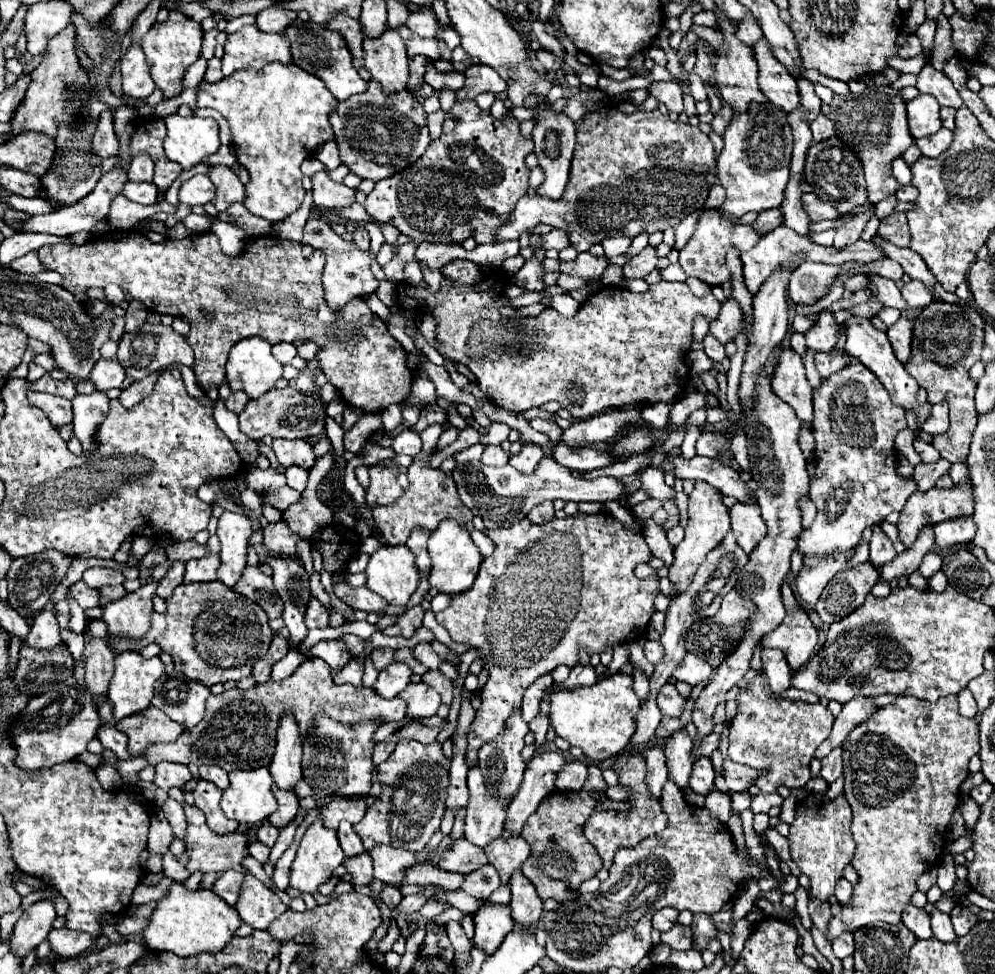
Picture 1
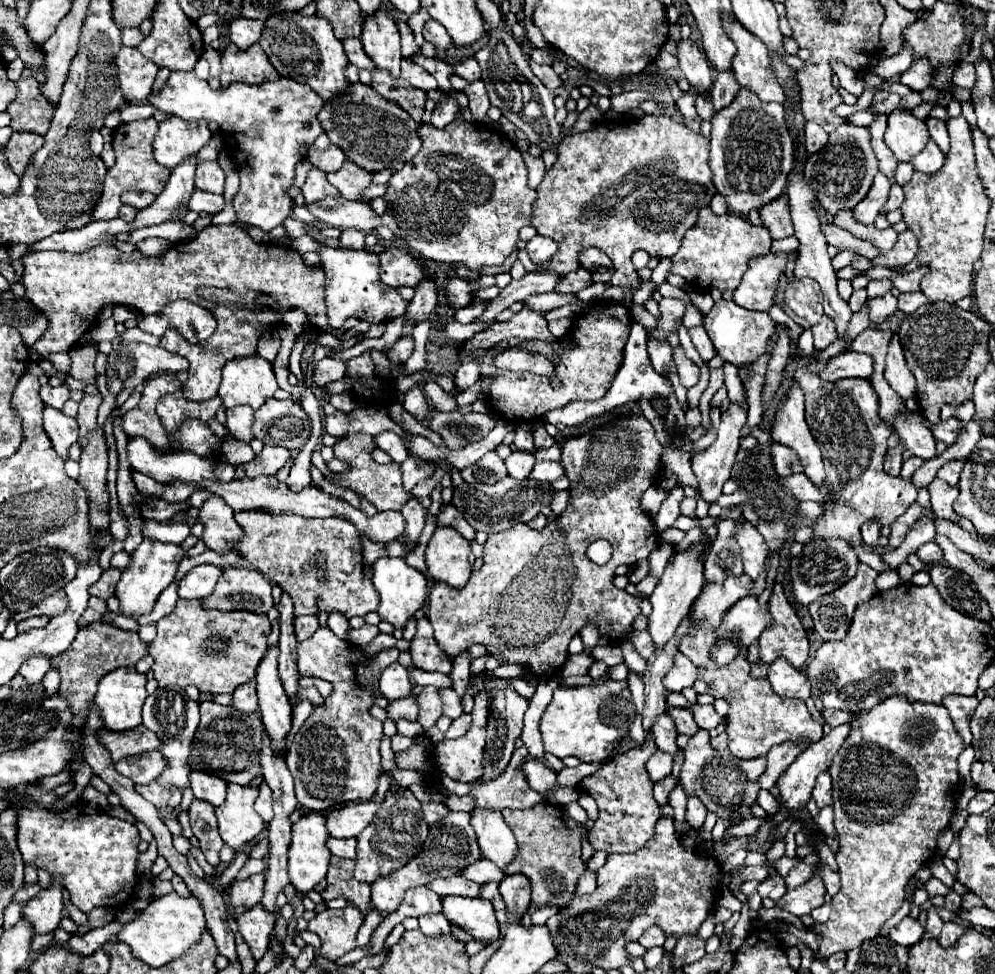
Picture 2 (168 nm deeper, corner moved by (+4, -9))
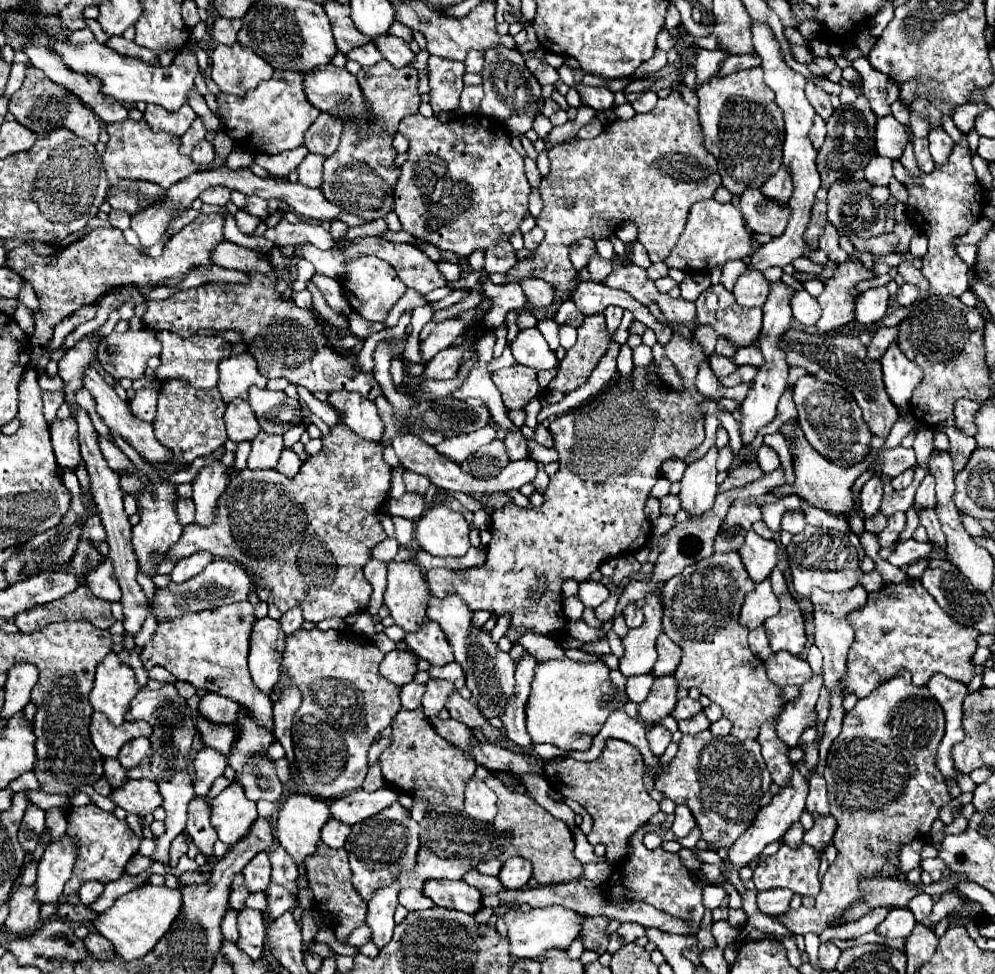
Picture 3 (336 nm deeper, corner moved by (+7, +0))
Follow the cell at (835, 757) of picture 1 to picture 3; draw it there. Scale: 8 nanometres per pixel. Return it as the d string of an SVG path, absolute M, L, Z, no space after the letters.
M812 773L810 777L810 793L806 799L808 813L822 813L828 815L828 797L826 797L826 781L820 773Z

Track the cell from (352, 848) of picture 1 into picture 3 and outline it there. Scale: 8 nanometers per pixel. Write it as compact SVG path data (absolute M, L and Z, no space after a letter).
M332 819L322 827L322 841L328 847L344 847L348 835L350 835L350 827L340 825L338 821L332 821Z

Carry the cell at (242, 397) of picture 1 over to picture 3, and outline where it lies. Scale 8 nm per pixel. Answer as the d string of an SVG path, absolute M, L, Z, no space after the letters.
M236 399L236 401L228 403L226 413L224 413L224 423L228 429L228 439L234 443L252 441L260 431L260 425L256 423L254 413L252 413L248 401L244 401L244 399Z

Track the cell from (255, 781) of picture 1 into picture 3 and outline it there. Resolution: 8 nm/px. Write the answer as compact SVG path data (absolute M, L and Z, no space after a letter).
M232 783L212 801L212 825L218 831L218 839L226 845L244 839L256 819L256 803L246 799L240 783Z

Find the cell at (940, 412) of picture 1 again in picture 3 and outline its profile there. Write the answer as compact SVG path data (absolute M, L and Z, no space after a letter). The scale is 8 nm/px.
M960 399L954 407L954 421L956 427L964 433L964 435L974 435L976 433L976 425L974 425L974 413L978 409L976 401L970 399Z

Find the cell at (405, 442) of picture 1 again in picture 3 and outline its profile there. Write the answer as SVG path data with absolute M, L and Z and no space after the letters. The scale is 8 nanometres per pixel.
M346 389L334 391L328 397L328 403L336 409L340 409L344 417L344 425L348 425L358 437L366 441L382 441L384 435L384 423L378 415L378 409L374 401L368 401L360 397L360 393L352 393Z

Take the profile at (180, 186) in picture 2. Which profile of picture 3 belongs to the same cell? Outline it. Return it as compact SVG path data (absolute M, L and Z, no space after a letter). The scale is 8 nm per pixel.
M198 119L192 123L192 127L188 129L188 133L184 133L184 137L180 139L180 153L184 155L190 155L192 153L192 147L198 145L206 135L206 129L204 129L204 123Z

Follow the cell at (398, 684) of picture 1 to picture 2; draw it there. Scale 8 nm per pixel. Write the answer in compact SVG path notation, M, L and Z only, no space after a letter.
M399 662L391 664L389 668L385 668L381 672L379 690L383 692L383 696L389 702L391 700L401 700L401 698L409 696L411 694L411 684L409 684L409 672L407 672L407 668L403 668Z

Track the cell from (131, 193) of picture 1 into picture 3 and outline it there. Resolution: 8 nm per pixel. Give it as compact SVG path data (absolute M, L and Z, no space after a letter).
M112 209L110 211L110 223L116 227L116 229L122 229L126 231L130 227L130 215L126 211L118 211L118 209Z

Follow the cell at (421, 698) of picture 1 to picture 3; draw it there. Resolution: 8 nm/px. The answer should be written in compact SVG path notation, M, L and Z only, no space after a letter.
M430 679L426 683L426 693L422 697L422 709L428 719L436 717L438 711L444 707L446 697L454 691L454 685L444 679Z

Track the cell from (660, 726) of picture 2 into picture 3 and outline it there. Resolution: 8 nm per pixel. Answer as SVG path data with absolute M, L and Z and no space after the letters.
M658 677L650 689L650 695L640 705L640 721L644 721L646 727L658 725L664 717L672 715L676 705L676 691L678 685L674 677Z

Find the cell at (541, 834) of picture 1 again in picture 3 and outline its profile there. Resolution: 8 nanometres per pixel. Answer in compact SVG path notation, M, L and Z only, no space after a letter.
M488 777L484 783L498 795L498 817L494 827L498 833L510 833L508 845L504 845L500 853L500 861L504 863L508 857L524 857L532 863L532 877L538 885L554 885L554 883L568 883L580 879L582 863L574 857L574 837L568 825L554 815L550 815L544 807L540 807L532 797L518 793L516 789L506 787L500 779Z

